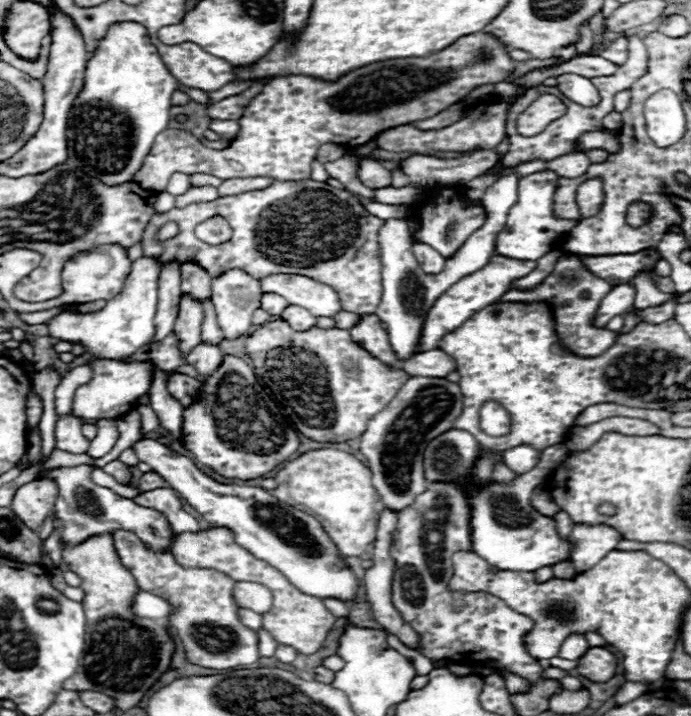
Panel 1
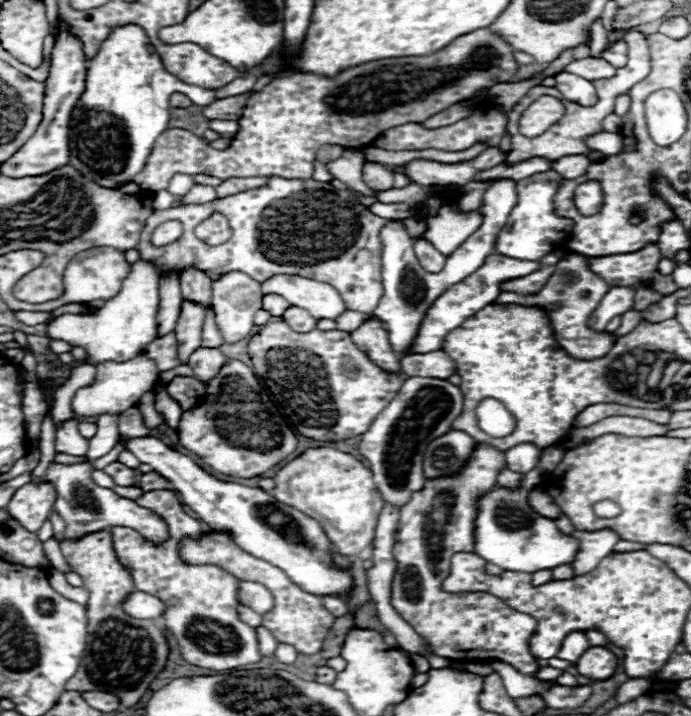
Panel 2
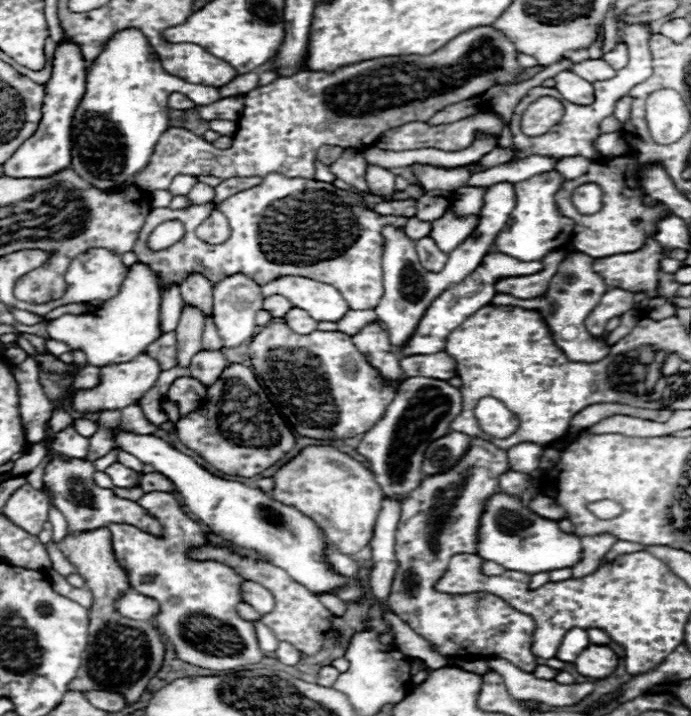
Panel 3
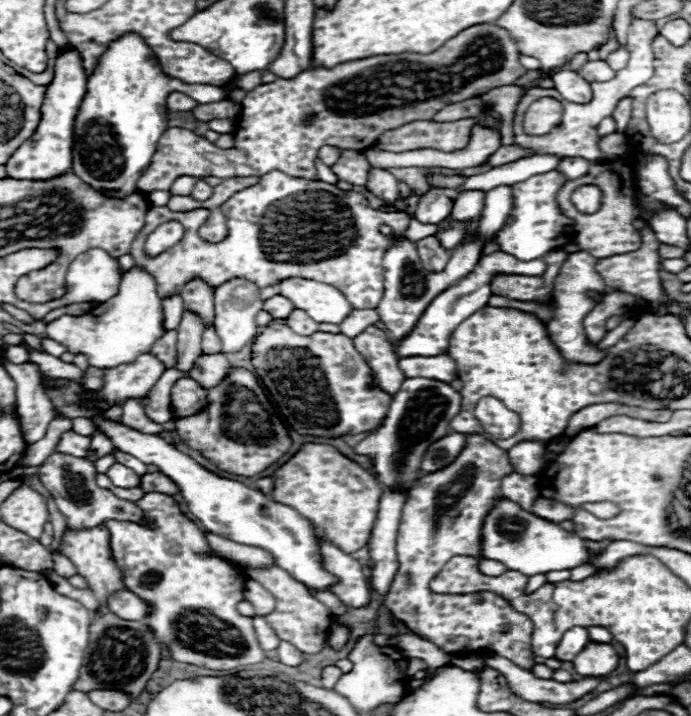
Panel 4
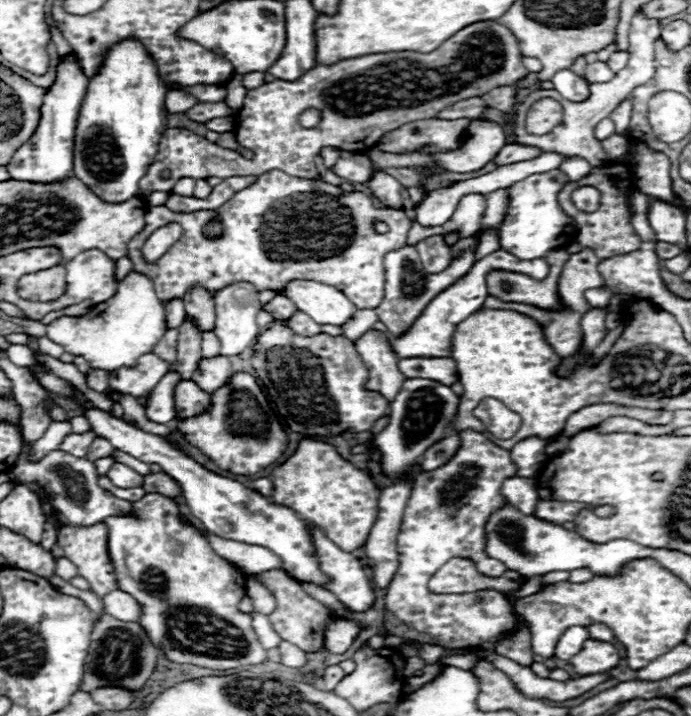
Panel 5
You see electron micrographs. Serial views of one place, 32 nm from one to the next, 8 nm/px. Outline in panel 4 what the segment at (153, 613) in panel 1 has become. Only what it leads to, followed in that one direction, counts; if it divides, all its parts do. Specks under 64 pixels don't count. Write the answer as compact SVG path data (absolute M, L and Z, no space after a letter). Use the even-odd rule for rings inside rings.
M120 590L110 596L112 614L116 614L122 620L142 620L146 616L146 602L136 598L132 592Z

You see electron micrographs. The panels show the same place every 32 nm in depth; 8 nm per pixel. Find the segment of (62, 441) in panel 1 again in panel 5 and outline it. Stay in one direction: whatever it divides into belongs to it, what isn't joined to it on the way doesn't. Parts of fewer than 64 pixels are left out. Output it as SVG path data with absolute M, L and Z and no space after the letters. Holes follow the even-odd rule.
M86 432L86 434L68 434L68 438L64 438L60 450L72 454L72 456L86 456L88 446L94 442L96 432Z

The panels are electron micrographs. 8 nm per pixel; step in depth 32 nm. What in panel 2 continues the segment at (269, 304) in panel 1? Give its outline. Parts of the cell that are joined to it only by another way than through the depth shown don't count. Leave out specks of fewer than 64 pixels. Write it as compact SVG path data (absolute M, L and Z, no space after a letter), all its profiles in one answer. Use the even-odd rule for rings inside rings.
M264 296L262 298L262 308L266 312L270 312L272 316L282 316L292 304L288 304L288 300L284 300L282 296Z

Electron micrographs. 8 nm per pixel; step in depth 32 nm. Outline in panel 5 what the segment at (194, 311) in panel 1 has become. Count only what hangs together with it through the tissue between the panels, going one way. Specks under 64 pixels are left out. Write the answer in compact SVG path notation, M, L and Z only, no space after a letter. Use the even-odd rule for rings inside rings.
M186 316L184 324L180 326L176 362L170 366L172 372L180 374L180 380L192 380L192 374L196 372L198 362L202 358L200 342L202 342L202 332L196 332L196 324L192 324L192 320L188 320Z

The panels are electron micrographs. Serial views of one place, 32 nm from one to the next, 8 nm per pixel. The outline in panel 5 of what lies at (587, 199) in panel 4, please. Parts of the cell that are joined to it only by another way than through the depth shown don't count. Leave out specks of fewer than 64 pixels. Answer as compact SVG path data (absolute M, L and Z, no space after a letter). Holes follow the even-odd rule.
M584 186L584 188L578 188L574 194L572 194L572 200L574 204L584 210L584 212L592 212L598 208L600 204L600 192L592 186Z

